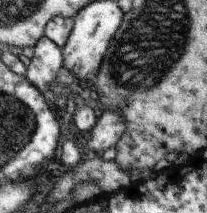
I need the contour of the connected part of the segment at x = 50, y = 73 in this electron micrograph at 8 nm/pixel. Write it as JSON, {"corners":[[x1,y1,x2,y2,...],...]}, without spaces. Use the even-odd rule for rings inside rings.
{"corners":[[44,36,42,40,36,44,33,58,26,68,27,78,36,86,44,95,46,93,55,95,62,92,56,79,58,73,64,65,63,48,56,45,52,39]]}

